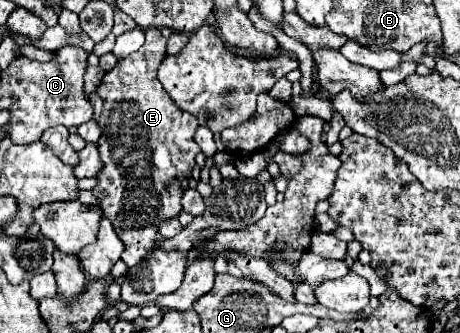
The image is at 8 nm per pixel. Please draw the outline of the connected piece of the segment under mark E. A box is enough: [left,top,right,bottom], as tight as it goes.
[92,29,200,267]

